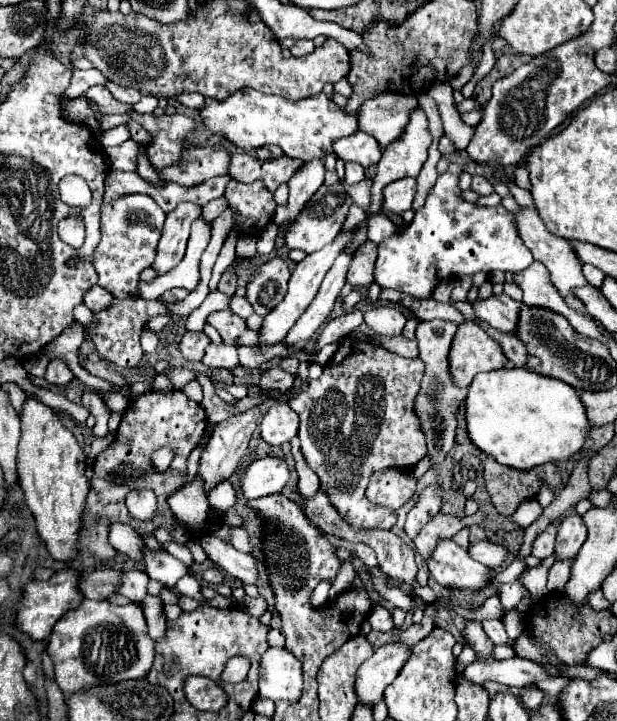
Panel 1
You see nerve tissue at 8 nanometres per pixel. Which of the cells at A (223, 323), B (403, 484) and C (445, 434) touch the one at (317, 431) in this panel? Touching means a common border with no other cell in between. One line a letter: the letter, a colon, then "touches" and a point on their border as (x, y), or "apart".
A: apart
B: touches (370, 479)
C: touches (413, 405)

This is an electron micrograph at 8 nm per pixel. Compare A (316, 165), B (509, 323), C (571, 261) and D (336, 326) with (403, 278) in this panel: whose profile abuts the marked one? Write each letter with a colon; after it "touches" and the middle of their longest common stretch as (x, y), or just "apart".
A: apart
B: apart
C: touches (522, 237)
D: apart

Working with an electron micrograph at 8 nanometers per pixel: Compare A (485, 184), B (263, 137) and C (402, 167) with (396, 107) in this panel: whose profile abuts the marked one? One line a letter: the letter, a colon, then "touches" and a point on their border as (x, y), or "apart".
A: apart
B: touches (357, 120)
C: touches (404, 129)

